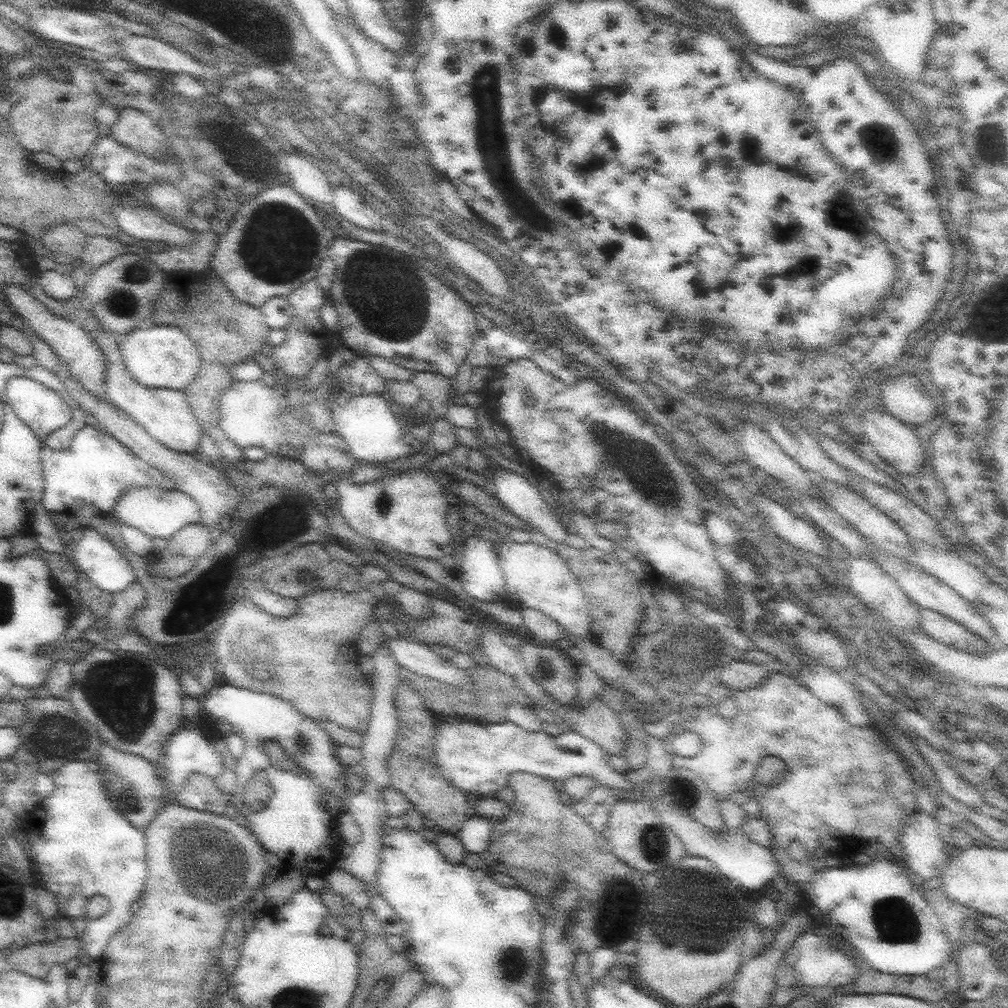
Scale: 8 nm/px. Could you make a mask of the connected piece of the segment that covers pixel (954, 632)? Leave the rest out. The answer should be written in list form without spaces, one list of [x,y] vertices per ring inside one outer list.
[[[921,608],[919,620],[921,620],[921,630],[945,646],[951,646],[955,650],[963,650],[969,654],[977,654],[977,656],[989,654],[993,650],[991,644],[979,638],[975,632],[967,630],[963,624],[931,608]]]

